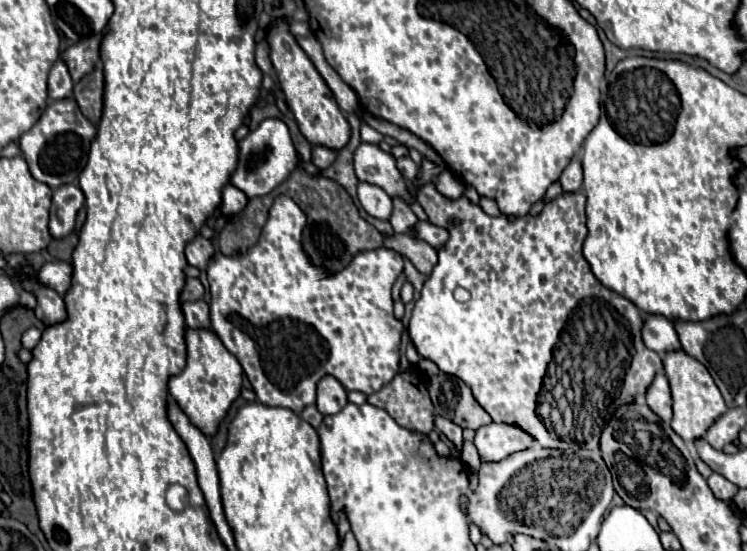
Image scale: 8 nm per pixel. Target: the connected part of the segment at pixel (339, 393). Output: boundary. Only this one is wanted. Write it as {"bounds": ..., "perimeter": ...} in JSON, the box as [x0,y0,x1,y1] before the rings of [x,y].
{"bounds":[317,375,347,415],"perimeter":[[[325,375],[317,383],[317,409],[323,415],[339,413],[347,405],[347,391],[345,387],[331,375]]]}

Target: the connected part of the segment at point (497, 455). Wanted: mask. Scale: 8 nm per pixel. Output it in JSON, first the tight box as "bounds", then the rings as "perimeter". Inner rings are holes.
{"bounds":[473,423,533,463],"perimeter":[[[489,423],[475,431],[473,439],[483,463],[497,463],[517,451],[529,449],[533,437],[527,437],[519,427],[507,423]]]}

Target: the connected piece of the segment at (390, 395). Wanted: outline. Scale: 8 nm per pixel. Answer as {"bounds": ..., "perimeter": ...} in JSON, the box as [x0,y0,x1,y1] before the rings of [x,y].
{"bounds":[367,369,433,435],"perimeter":[[[413,369],[399,373],[377,393],[371,393],[367,401],[385,409],[401,427],[419,431],[423,435],[433,431],[433,405],[427,393],[425,375]]]}

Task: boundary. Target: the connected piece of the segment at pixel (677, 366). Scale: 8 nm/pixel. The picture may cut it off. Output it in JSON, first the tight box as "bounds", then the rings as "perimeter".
{"bounds":[663,351,727,443],"perimeter":[[[683,351],[665,353],[663,365],[665,365],[669,385],[671,385],[671,395],[673,395],[671,429],[685,443],[695,443],[697,439],[705,439],[707,429],[727,411],[727,405],[721,397],[715,381],[707,373],[707,369],[703,369],[703,365],[699,365],[699,361],[695,361],[693,357],[687,357],[687,353],[683,353]]]}

